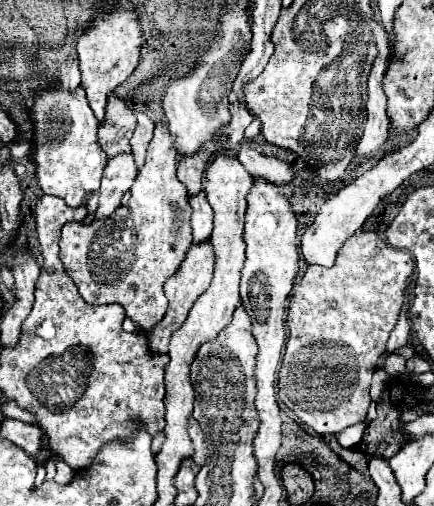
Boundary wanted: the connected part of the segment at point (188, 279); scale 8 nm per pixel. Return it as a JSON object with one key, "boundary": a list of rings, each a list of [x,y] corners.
{"boundary":[[[206,240],[206,242],[196,244],[196,246],[190,248],[190,252],[186,254],[186,260],[178,268],[178,272],[164,284],[164,292],[166,292],[166,298],[168,298],[170,306],[168,306],[166,316],[162,318],[162,324],[158,324],[158,328],[154,328],[154,332],[148,336],[150,346],[152,346],[154,352],[160,352],[160,354],[168,352],[168,342],[170,342],[172,332],[178,330],[184,324],[184,320],[186,320],[190,308],[194,306],[196,298],[210,286],[212,274],[214,274],[214,250],[210,246],[210,240]]]}

